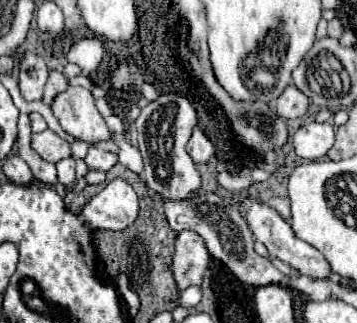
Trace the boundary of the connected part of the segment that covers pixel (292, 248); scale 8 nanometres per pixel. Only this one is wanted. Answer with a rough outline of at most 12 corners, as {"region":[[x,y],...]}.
{"region":[[239,205],[255,239],[299,275],[327,281],[331,265],[273,209]]}

